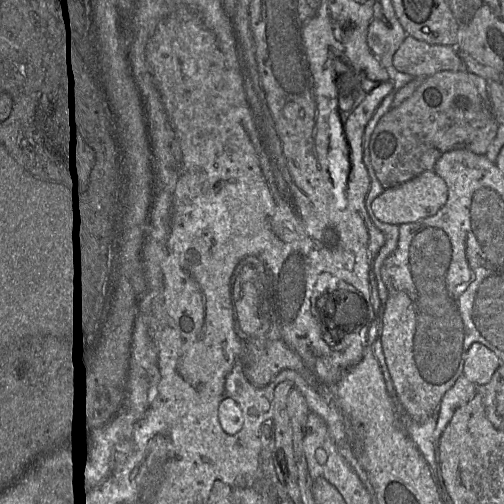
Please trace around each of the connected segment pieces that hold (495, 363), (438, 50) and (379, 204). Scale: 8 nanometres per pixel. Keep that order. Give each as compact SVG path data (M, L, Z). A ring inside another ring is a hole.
M473 343L466 353L463 375L480 387L490 382L500 363L499 358L488 347Z
M407 36L393 57L394 67L411 77L429 77L444 71L465 71L456 47L430 44Z
M429 170L397 187L385 189L373 200L372 210L379 221L400 226L435 215L447 199L448 187L445 181L434 170Z

